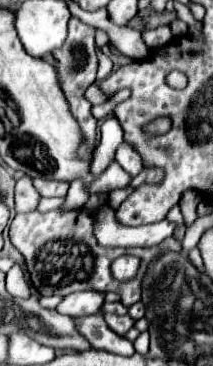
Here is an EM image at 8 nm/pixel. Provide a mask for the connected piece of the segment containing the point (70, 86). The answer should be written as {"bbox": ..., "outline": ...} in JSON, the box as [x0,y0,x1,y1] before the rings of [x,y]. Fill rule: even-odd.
{"bbox":[56,17,98,161],"outline":[[[78,17],[70,19],[68,25],[68,41],[64,43],[64,49],[60,49],[60,53],[56,53],[56,61],[58,61],[58,77],[60,77],[60,87],[70,103],[70,107],[74,109],[76,121],[82,127],[82,137],[84,137],[84,145],[80,147],[80,155],[84,157],[84,161],[90,161],[90,153],[94,149],[94,141],[96,141],[96,119],[90,113],[90,103],[84,99],[84,91],[88,85],[94,83],[96,79],[96,67],[98,67],[98,57],[96,57],[96,43],[94,43],[94,35],[96,29],[82,23]]]}

